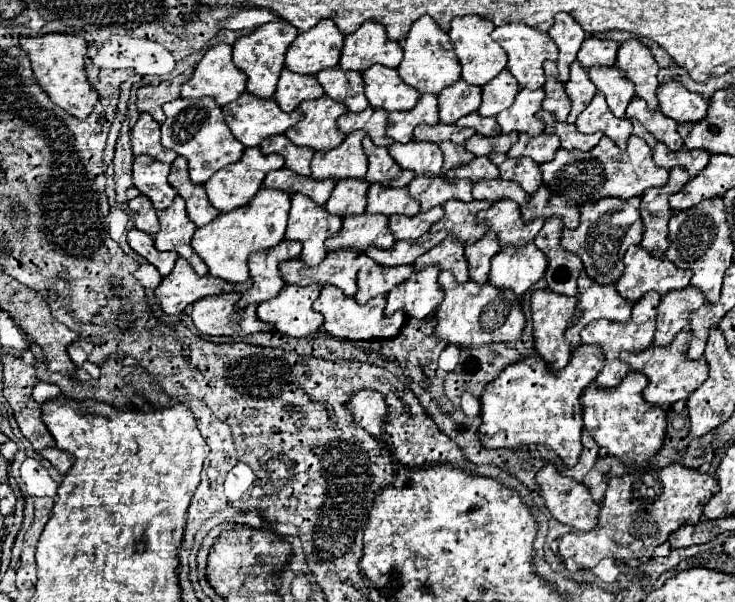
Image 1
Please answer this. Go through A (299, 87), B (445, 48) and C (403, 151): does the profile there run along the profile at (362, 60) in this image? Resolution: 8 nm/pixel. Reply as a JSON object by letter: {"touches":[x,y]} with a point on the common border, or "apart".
{"A":"apart","B":{"touches":[402,56]},"C":"apart"}

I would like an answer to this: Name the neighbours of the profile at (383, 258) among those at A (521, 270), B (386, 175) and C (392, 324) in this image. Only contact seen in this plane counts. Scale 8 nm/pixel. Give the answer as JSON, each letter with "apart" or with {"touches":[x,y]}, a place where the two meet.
{"A":"apart","B":"apart","C":"apart"}

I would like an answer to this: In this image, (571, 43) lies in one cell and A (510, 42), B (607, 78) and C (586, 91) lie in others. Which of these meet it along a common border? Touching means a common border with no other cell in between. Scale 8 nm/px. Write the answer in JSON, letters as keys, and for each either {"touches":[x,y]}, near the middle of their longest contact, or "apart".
{"A":{"touches":[556,46]},"B":"apart","C":{"touches":[569,71]}}

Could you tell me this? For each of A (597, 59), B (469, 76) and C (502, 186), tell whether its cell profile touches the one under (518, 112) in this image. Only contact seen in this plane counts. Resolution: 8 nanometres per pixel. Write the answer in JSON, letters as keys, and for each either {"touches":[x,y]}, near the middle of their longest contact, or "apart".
{"A":"apart","B":"apart","C":"apart"}

